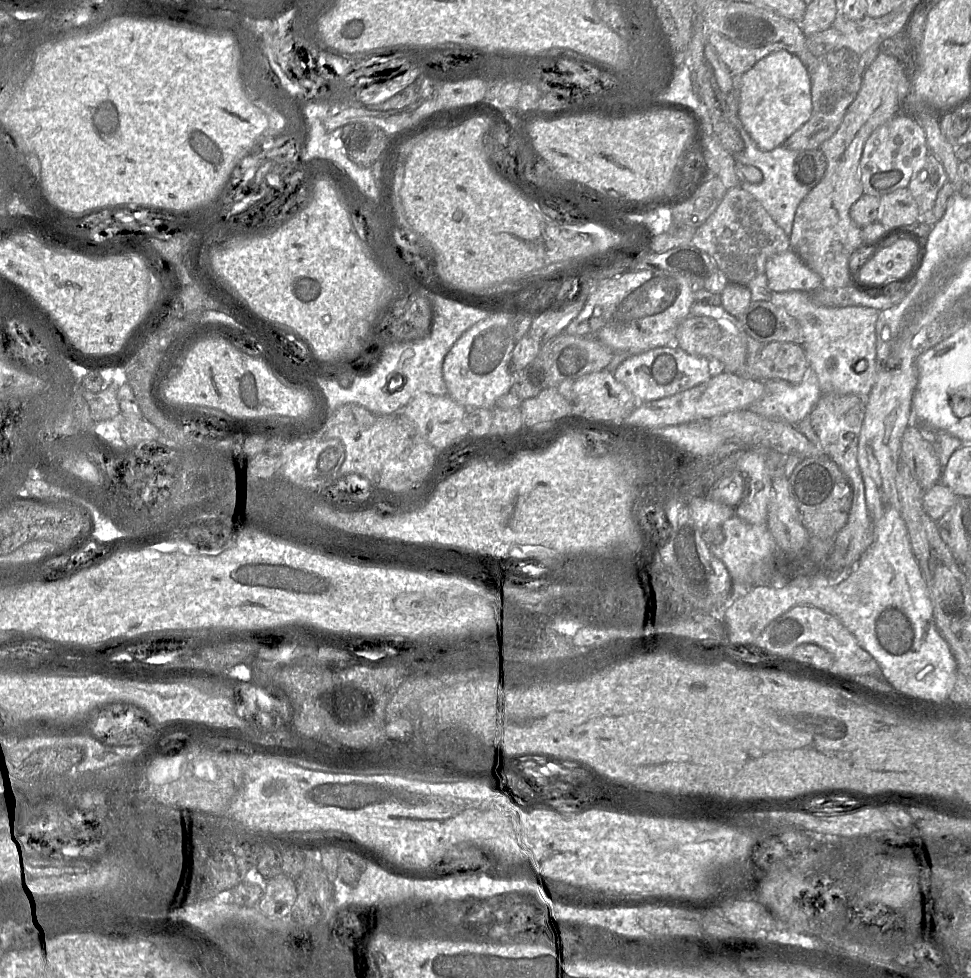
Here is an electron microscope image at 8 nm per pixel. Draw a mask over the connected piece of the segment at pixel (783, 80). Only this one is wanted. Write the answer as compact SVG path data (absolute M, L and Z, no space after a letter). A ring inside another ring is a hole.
M786 50L773 52L759 60L741 76L734 77L737 113L745 131L762 151L773 150L784 142L812 114L811 80L806 65Z

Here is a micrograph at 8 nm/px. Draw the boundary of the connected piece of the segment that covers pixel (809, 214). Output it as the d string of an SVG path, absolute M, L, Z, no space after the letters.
M880 52L864 71L857 96L848 107L839 128L819 147L826 158L826 171L820 182L799 203L789 240L791 249L820 276L824 288L852 287L858 291L861 290L856 272L849 267L852 254L864 245L861 227L858 227L850 217L851 206L864 194L859 171L860 158L864 145L872 132L903 112L900 101L906 86L904 66L901 62L892 55Z

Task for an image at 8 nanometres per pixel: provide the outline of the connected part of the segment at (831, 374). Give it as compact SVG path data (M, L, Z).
M765 274L751 279L746 287L751 291L753 301L769 301L781 306L799 323L804 338L802 346L809 367L815 371L823 394L869 395L877 372L875 326L879 310L866 306L817 305L809 293L771 290Z

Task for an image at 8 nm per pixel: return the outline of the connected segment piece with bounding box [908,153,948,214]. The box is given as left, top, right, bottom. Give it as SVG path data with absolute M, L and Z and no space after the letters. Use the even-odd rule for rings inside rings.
M929 153L923 167L913 174L908 186L920 214L933 208L939 191L947 182L948 176L942 163Z

